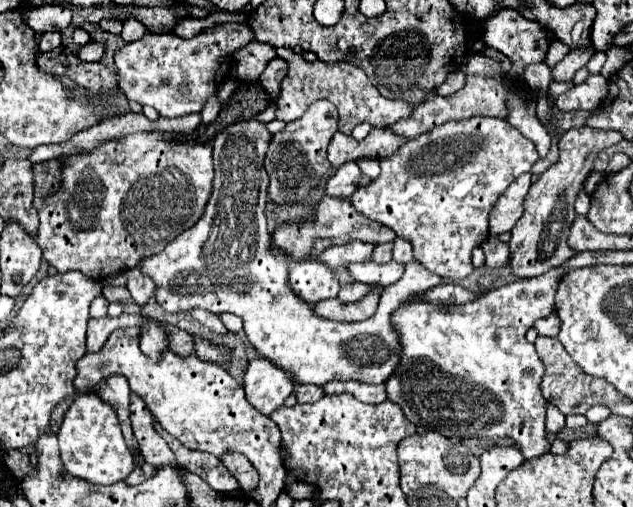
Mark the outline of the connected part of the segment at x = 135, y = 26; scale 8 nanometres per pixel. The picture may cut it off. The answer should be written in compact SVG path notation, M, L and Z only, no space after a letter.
M129 18L129 20L125 20L125 24L123 24L121 38L123 38L125 42L133 42L133 40L141 38L145 32L147 32L147 28L145 28L145 26L143 26L139 20L135 20L135 18Z

